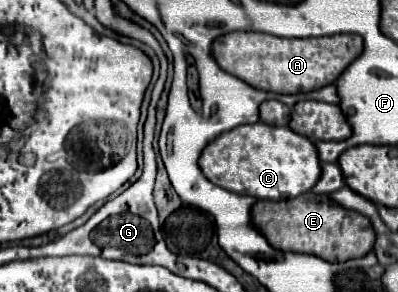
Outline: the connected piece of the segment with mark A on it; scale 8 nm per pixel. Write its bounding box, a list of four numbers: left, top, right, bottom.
[211,31,363,93]

